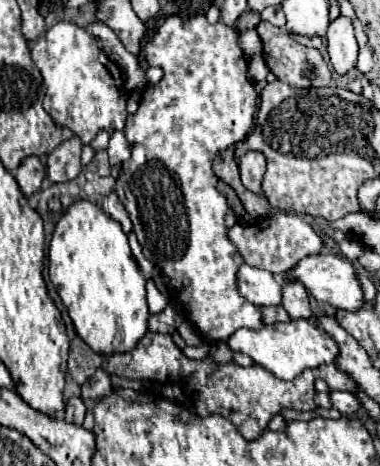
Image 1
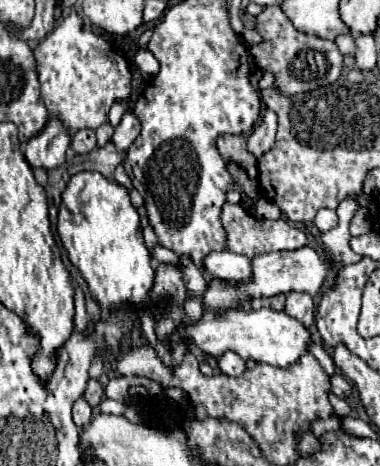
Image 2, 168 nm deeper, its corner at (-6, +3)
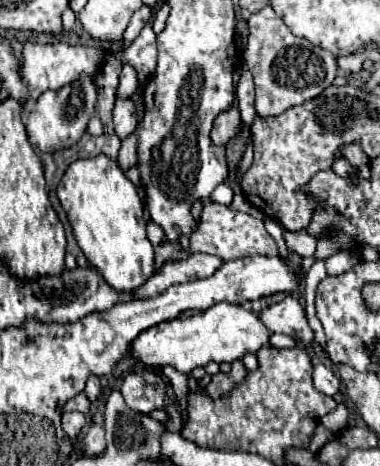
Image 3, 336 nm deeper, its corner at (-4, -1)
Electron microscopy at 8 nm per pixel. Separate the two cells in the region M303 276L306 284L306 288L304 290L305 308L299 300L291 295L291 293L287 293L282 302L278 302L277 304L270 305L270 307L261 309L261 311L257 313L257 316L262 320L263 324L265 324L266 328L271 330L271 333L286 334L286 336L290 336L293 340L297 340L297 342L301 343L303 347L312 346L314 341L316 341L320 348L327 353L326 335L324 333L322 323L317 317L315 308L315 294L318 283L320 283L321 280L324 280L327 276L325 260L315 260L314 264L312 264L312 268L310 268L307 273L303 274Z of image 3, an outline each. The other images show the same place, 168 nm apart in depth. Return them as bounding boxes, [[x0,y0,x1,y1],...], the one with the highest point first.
[[303,260,327,351],[257,293,315,347]]

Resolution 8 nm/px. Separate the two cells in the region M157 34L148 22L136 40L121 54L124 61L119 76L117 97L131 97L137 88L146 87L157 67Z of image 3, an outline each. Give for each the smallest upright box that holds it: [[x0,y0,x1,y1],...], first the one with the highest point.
[[121,22,157,88],[117,62,138,97]]

